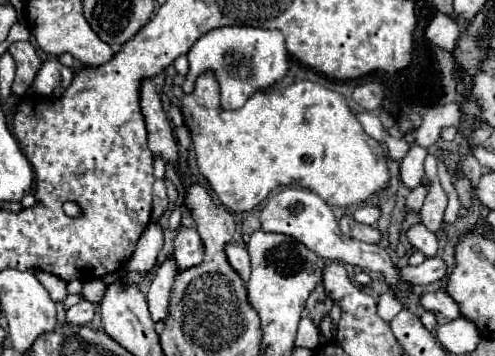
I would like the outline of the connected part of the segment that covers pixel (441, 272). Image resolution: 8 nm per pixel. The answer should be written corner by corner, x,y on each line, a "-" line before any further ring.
435,255
431,259
425,259
421,265
417,267
411,267
411,265
405,265
401,269
401,275
403,279
407,279
411,285
429,285
433,281
439,281
447,275
447,265
445,261

